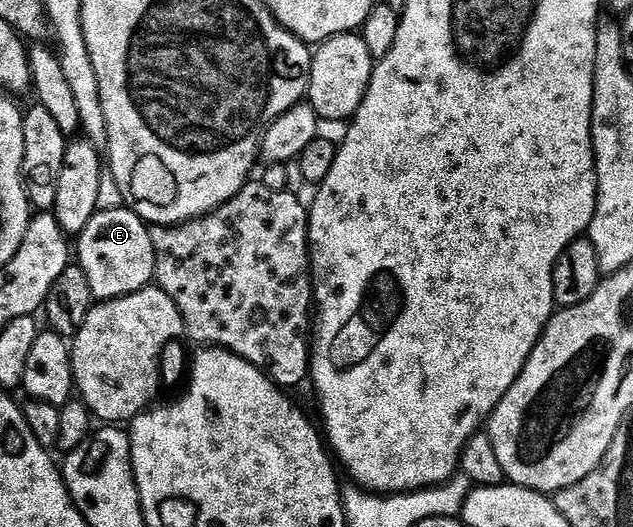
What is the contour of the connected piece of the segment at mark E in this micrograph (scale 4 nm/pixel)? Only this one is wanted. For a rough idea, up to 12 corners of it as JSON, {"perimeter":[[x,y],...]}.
{"perimeter":[[125,206],[76,239],[95,300],[151,286],[150,227]]}

